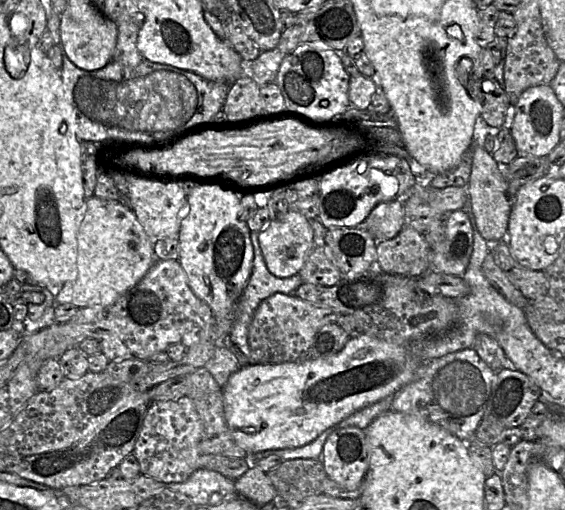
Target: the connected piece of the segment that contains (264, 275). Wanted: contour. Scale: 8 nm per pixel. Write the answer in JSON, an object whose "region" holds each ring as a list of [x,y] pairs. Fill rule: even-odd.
{"region":[[[250,231],[253,246],[253,267],[247,285],[236,305],[236,317],[231,328],[231,341],[254,363],[248,343],[248,331],[260,303],[275,293],[293,294],[303,283],[299,273],[289,278],[274,276],[267,268],[258,241],[258,232]]]}

